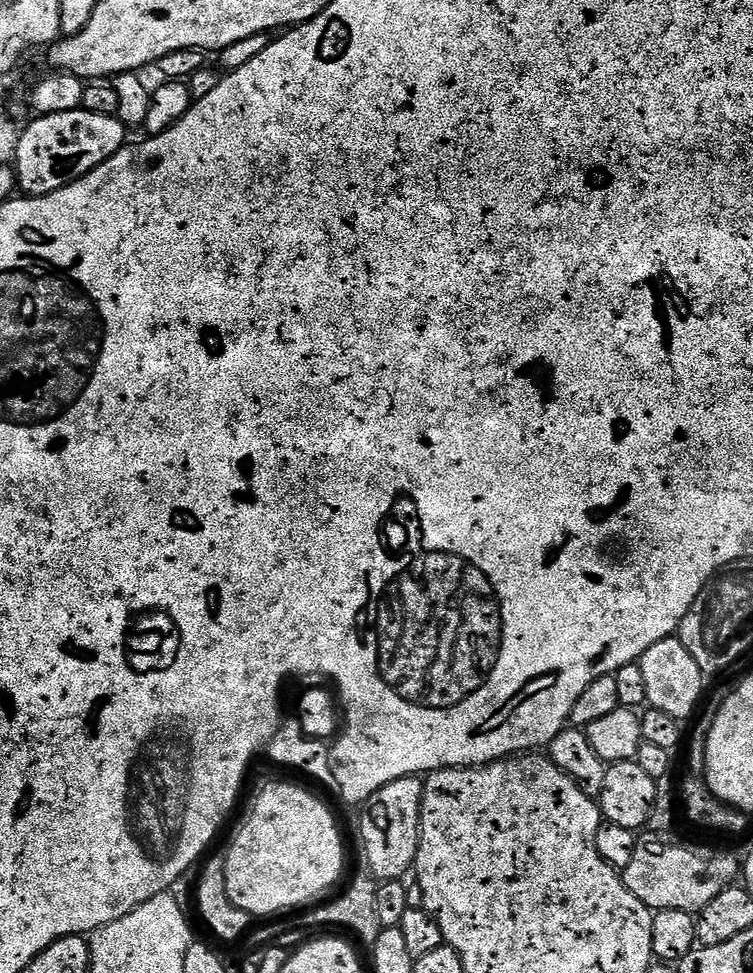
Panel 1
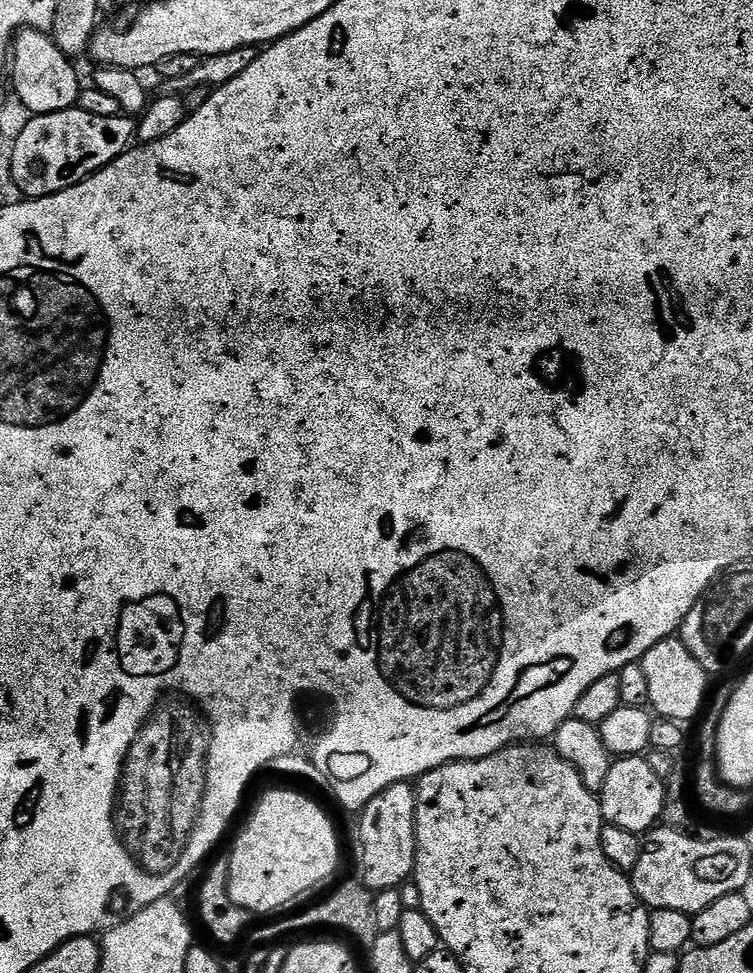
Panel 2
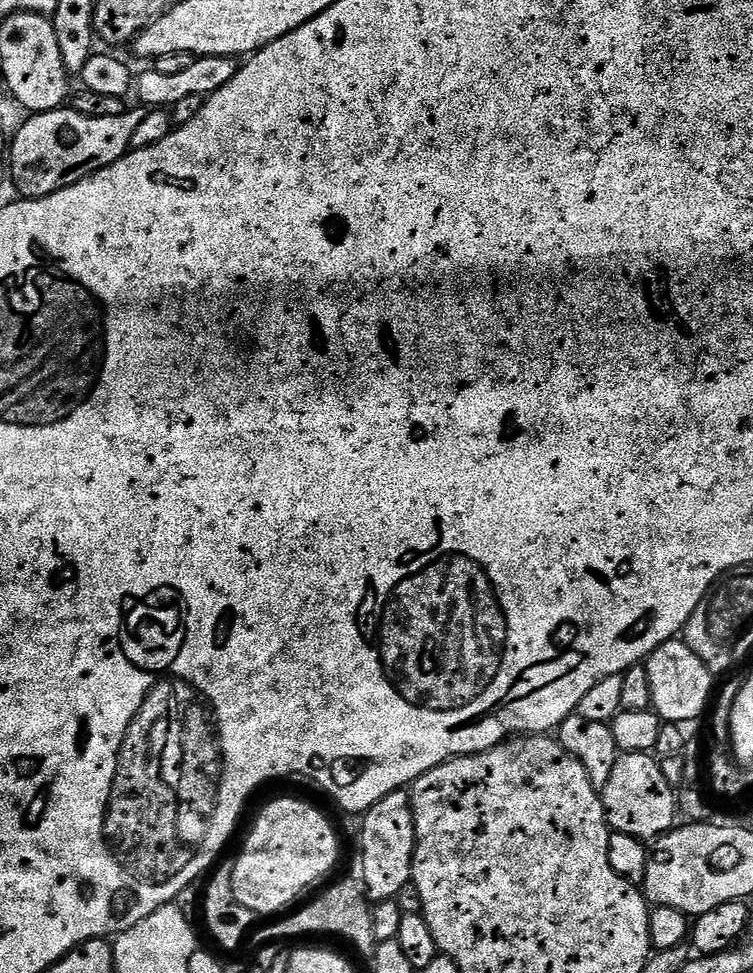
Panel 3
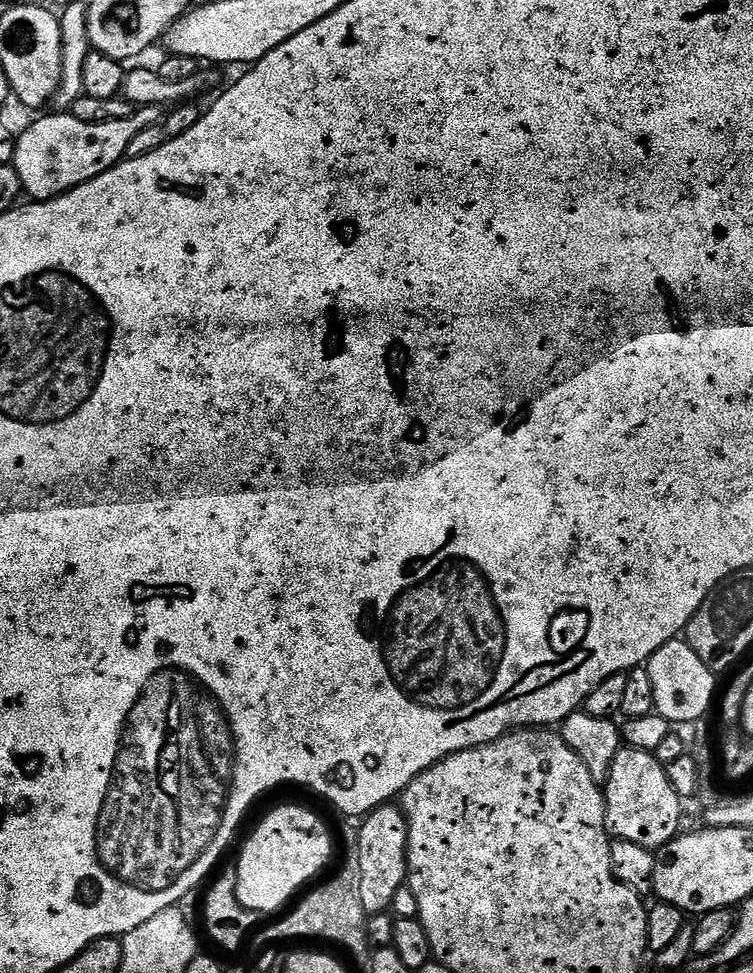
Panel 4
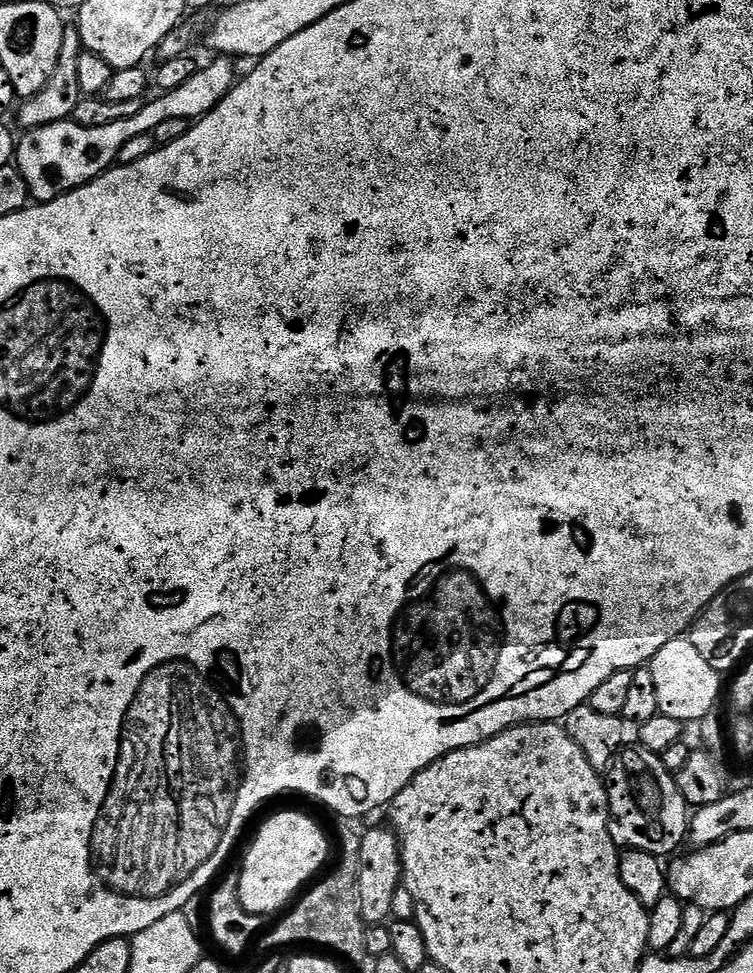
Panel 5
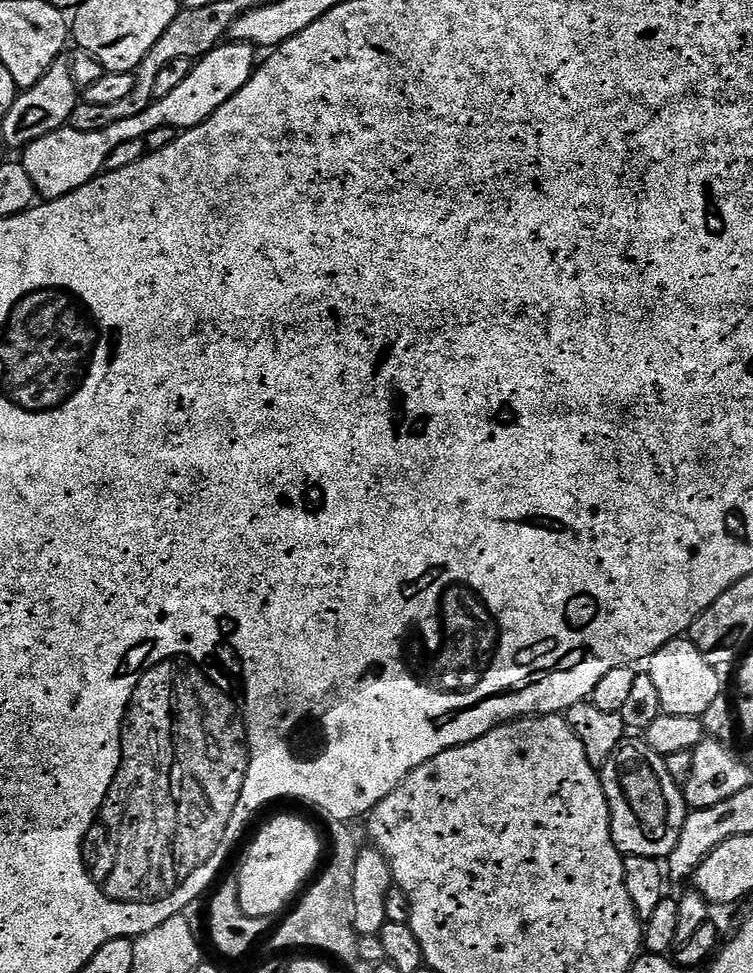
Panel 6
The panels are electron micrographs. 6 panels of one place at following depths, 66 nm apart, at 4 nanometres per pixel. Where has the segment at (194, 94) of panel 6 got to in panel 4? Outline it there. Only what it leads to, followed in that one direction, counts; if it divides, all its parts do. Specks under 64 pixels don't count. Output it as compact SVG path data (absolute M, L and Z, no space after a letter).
M159 107L136 108L131 116L110 122L78 122L71 114L52 114L36 120L16 138L16 153L12 159L20 179L21 189L28 192L33 201L52 200L63 196L72 188L90 182L98 174L110 170L128 156L134 134L142 134L152 124L160 124Z

